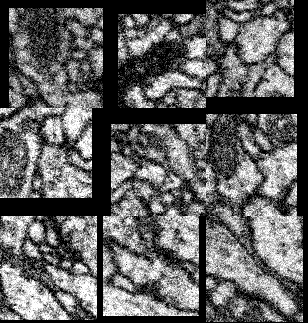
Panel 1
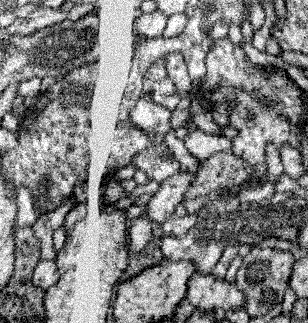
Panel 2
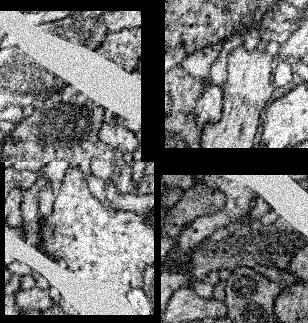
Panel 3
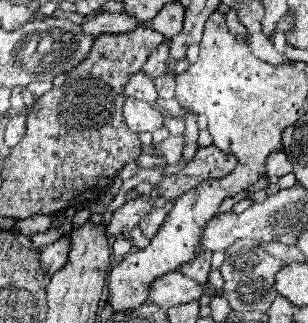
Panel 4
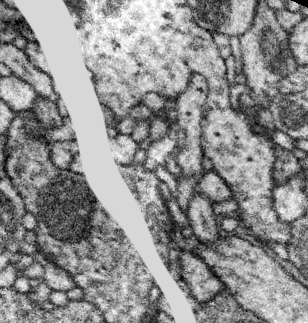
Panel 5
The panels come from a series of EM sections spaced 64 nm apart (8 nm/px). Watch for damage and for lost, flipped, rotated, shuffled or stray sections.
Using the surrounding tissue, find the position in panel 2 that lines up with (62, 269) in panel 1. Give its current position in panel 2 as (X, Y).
(9, 122)

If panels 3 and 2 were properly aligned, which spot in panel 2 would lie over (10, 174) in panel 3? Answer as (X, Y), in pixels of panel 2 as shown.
(159, 38)

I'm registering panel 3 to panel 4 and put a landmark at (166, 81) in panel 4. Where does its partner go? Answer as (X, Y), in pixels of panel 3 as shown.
(25, 223)

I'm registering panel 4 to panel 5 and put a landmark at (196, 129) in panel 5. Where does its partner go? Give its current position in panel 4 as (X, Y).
(192, 178)

